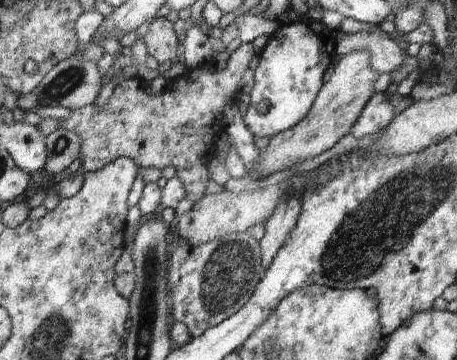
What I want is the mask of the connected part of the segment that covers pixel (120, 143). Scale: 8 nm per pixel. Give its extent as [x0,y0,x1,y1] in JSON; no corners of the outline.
[39,43,257,202]

